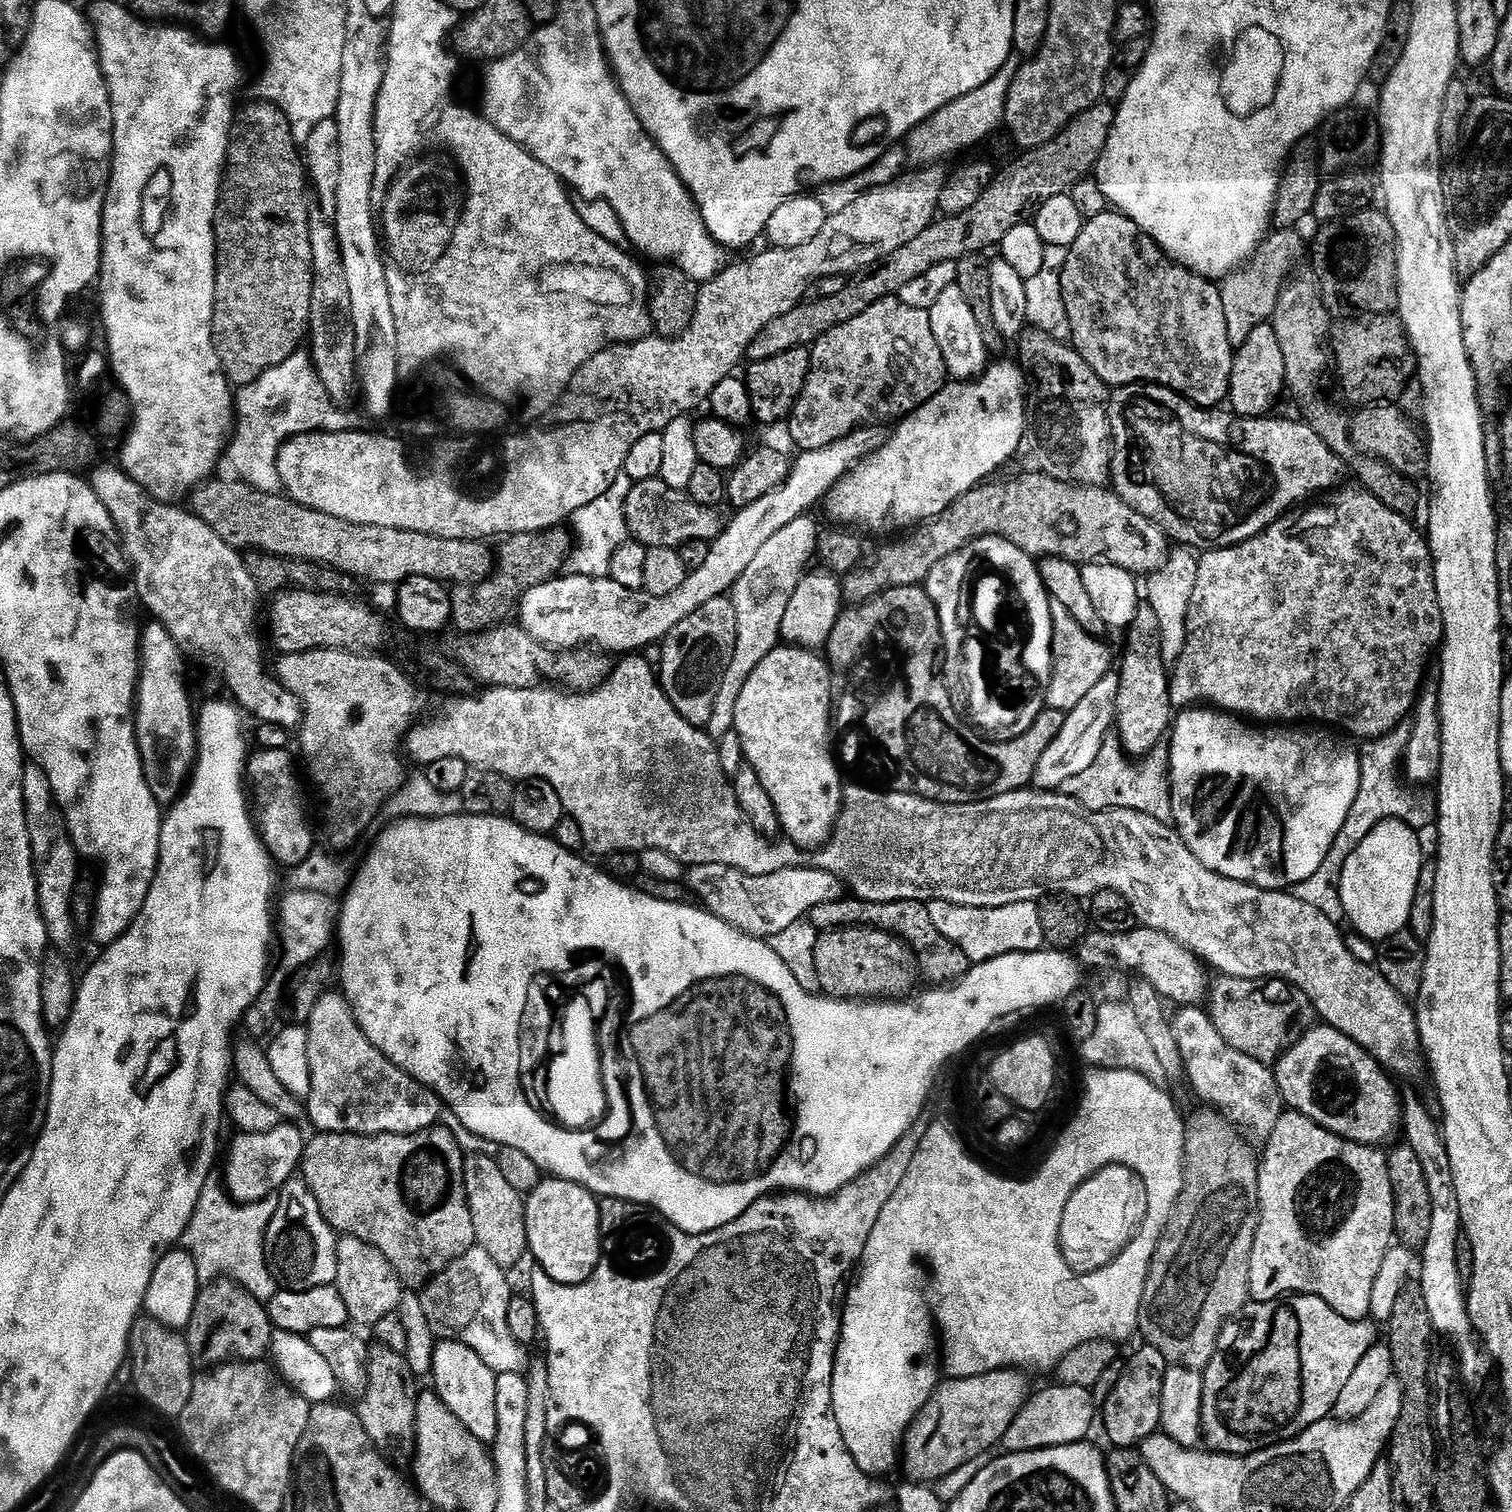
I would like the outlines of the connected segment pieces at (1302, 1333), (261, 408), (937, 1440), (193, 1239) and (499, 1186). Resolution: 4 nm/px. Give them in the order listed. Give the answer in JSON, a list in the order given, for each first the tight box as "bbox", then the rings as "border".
[{"bbox":[1287,1294,1378,1426],"border":[[[1292,1294],[1287,1297],[1296,1310],[1296,1346],[1302,1346],[1302,1370],[1304,1370],[1304,1414],[1306,1426],[1314,1426],[1318,1422],[1329,1419],[1335,1413],[1338,1394],[1346,1386],[1350,1374],[1362,1362],[1362,1354],[1370,1350],[1377,1343],[1378,1331],[1375,1323],[1368,1320],[1347,1320],[1338,1314],[1322,1298]]]},{"bbox":[226,350,349,493],"border":[[[297,350],[286,362],[266,370],[253,384],[239,389],[234,396],[234,412],[238,419],[234,424],[232,439],[226,448],[227,459],[232,459],[232,468],[237,472],[239,479],[257,492],[279,493],[280,475],[276,459],[280,448],[293,436],[304,436],[308,432],[342,432],[349,427],[344,417],[345,409],[337,406],[326,394],[326,386],[316,373],[312,364],[311,355],[307,351]]]},{"bbox":[902,1370,1030,1485],"border":[[[1005,1370],[937,1383],[932,1396],[903,1434],[902,1464],[904,1460],[907,1479],[931,1485],[931,1480],[944,1480],[995,1444],[997,1447],[1030,1395],[1027,1382],[1020,1376],[1023,1375],[1019,1371]]]},{"bbox":[181,1174,280,1304],"border":[[[213,1174],[208,1176],[198,1202],[195,1204],[194,1215],[190,1223],[183,1231],[181,1249],[187,1252],[198,1271],[198,1278],[202,1284],[211,1283],[220,1277],[235,1280],[236,1283],[252,1296],[258,1298],[261,1303],[267,1304],[276,1296],[280,1285],[273,1278],[272,1271],[268,1268],[265,1258],[265,1232],[273,1221],[274,1214],[278,1212],[279,1193],[268,1195],[257,1204],[236,1205],[225,1192],[221,1177]]]},{"bbox":[464,1155,529,1270],"border":[[[469,1155],[464,1162],[464,1185],[468,1195],[470,1214],[474,1222],[477,1245],[498,1262],[505,1270],[529,1255],[528,1235],[526,1234],[525,1197],[506,1182],[495,1155]]]}]

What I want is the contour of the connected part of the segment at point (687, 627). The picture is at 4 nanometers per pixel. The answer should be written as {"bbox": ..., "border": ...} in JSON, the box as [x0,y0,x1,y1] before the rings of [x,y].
{"bbox":[659,596,738,728],"border":[[[719,596],[710,598],[706,606],[698,606],[690,618],[682,618],[662,641],[659,682],[674,710],[695,728],[704,728],[714,714],[714,698],[718,698],[722,674],[726,674],[726,666],[730,666],[730,658],[734,658],[737,634],[738,617],[734,614],[731,599]]]}

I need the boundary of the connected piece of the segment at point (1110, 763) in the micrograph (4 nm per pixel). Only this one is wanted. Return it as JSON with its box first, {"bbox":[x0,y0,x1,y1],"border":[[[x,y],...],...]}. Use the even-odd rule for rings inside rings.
{"bbox":[1068,734,1172,824],"border":[[[1108,734],[1101,742],[1101,749],[1093,763],[1076,780],[1068,784],[1068,793],[1076,792],[1073,800],[1077,800],[1083,808],[1090,812],[1107,812],[1109,808],[1129,808],[1142,814],[1150,814],[1150,818],[1158,818],[1158,822],[1168,824],[1172,818],[1172,790],[1167,767],[1158,762],[1148,762],[1145,756],[1133,758],[1120,744],[1119,735]]]}

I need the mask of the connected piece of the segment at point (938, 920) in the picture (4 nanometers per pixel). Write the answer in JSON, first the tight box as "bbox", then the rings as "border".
{"bbox":[927,900,1045,964],"border":[[[941,900],[927,901],[930,922],[954,946],[966,954],[972,964],[981,964],[1015,952],[1038,952],[1045,947],[1042,923],[1039,917],[1040,904],[1034,900],[1018,902],[997,908],[971,908]]]}

